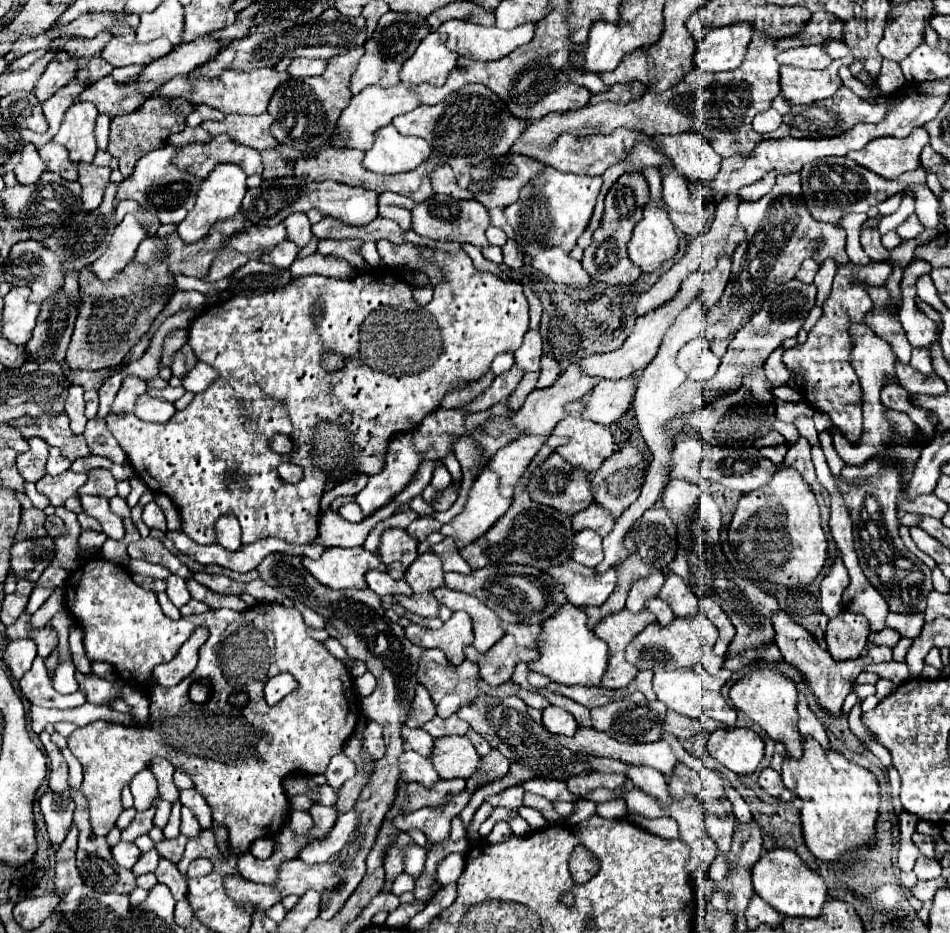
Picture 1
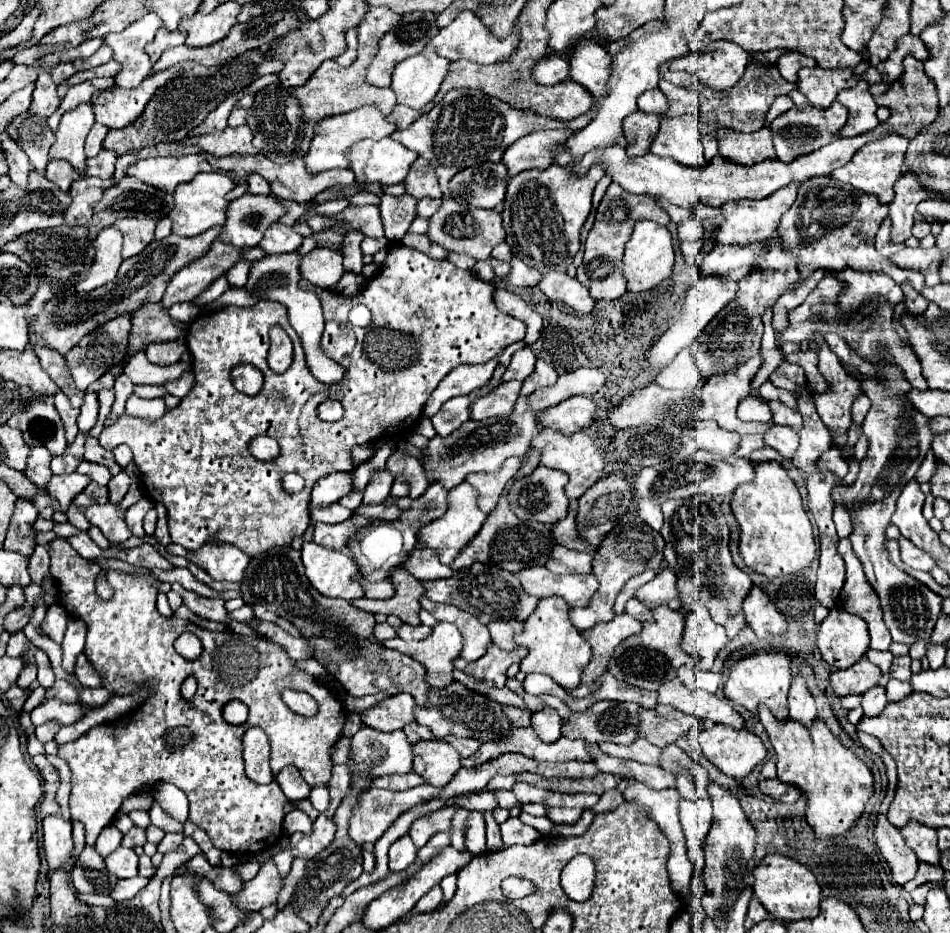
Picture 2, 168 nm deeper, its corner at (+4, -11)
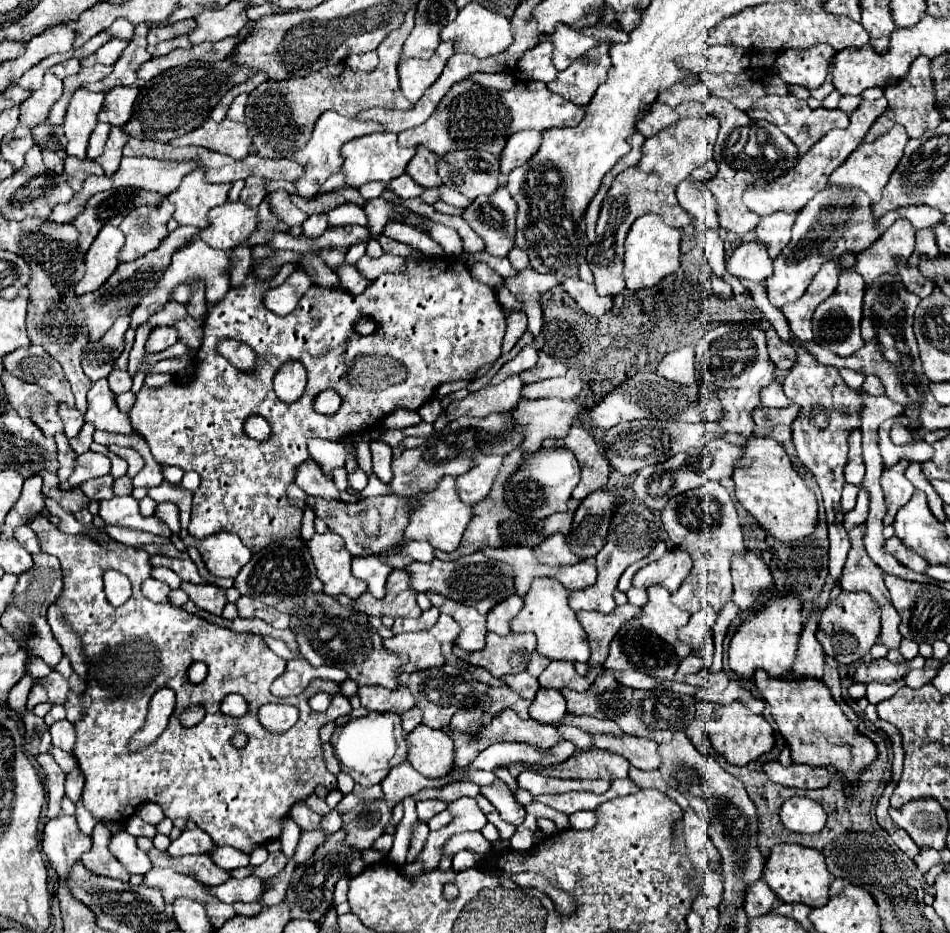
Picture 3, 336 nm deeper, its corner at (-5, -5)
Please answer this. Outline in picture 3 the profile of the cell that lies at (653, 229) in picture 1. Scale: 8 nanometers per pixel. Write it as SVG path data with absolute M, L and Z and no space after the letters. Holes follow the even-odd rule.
M647 214L631 226L627 240L625 240L625 268L623 276L627 282L627 288L639 290L639 288L651 288L665 276L673 274L681 266L681 232L663 222L659 214Z

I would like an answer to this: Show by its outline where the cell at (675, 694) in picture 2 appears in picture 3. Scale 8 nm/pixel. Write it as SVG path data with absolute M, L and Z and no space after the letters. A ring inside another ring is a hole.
M707 670L699 672L699 674L691 674L685 678L687 684L695 686L695 698L701 702L713 702L713 704L721 704L721 706L729 706L731 702L743 702L745 706L749 706L755 714L761 714L765 704L763 700L755 698L749 690L745 690L741 686L741 682L731 680L725 672L719 674L707 674Z

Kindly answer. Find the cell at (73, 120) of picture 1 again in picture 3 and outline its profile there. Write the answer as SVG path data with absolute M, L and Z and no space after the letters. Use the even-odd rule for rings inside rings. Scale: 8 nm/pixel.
M79 88L73 98L71 104L67 108L67 116L63 122L65 128L65 136L69 140L67 144L67 154L69 156L77 156L81 160L87 158L87 144L89 144L89 136L97 126L97 114L101 112L103 106L103 92L89 92L85 88Z

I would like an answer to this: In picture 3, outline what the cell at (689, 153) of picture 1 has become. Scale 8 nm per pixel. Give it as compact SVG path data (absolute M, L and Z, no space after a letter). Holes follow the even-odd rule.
M655 102L655 106L651 106L651 110L647 114L643 114L643 118L639 118L637 130L643 136L649 138L649 136L655 136L661 130L667 130L669 126L677 124L679 120L681 120L679 114L671 106L661 104L661 102Z

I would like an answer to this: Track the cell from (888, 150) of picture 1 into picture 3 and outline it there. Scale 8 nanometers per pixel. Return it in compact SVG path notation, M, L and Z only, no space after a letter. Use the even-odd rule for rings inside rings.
M893 126L887 134L879 136L877 140L869 142L869 144L861 144L829 178L831 184L839 184L839 186L857 186L861 188L863 192L869 194L869 198L873 202L879 202L881 200L881 192L883 188L887 186L893 170L897 168L899 160L903 158L903 150L909 142L909 136L905 132L903 126Z

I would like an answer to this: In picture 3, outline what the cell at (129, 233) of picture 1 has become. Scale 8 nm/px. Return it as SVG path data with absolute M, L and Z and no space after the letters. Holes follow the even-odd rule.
M103 226L91 248L87 250L85 258L85 276L79 280L75 292L87 294L91 290L97 290L119 266L119 252L125 244L125 236L117 226Z

